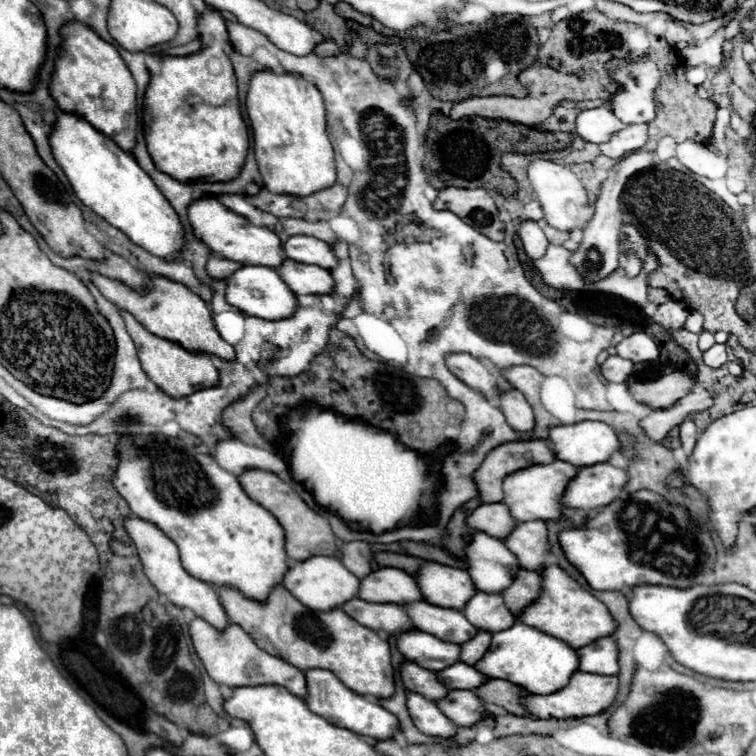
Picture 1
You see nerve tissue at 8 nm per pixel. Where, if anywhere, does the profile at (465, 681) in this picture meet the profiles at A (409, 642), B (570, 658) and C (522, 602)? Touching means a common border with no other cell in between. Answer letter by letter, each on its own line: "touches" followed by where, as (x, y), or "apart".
A: touches (448, 667)
B: touches (482, 672)
C: apart

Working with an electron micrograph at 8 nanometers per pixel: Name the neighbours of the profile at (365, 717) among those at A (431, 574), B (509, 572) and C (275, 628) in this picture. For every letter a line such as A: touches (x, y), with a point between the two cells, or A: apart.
A: apart
B: apart
C: touches (342, 682)

